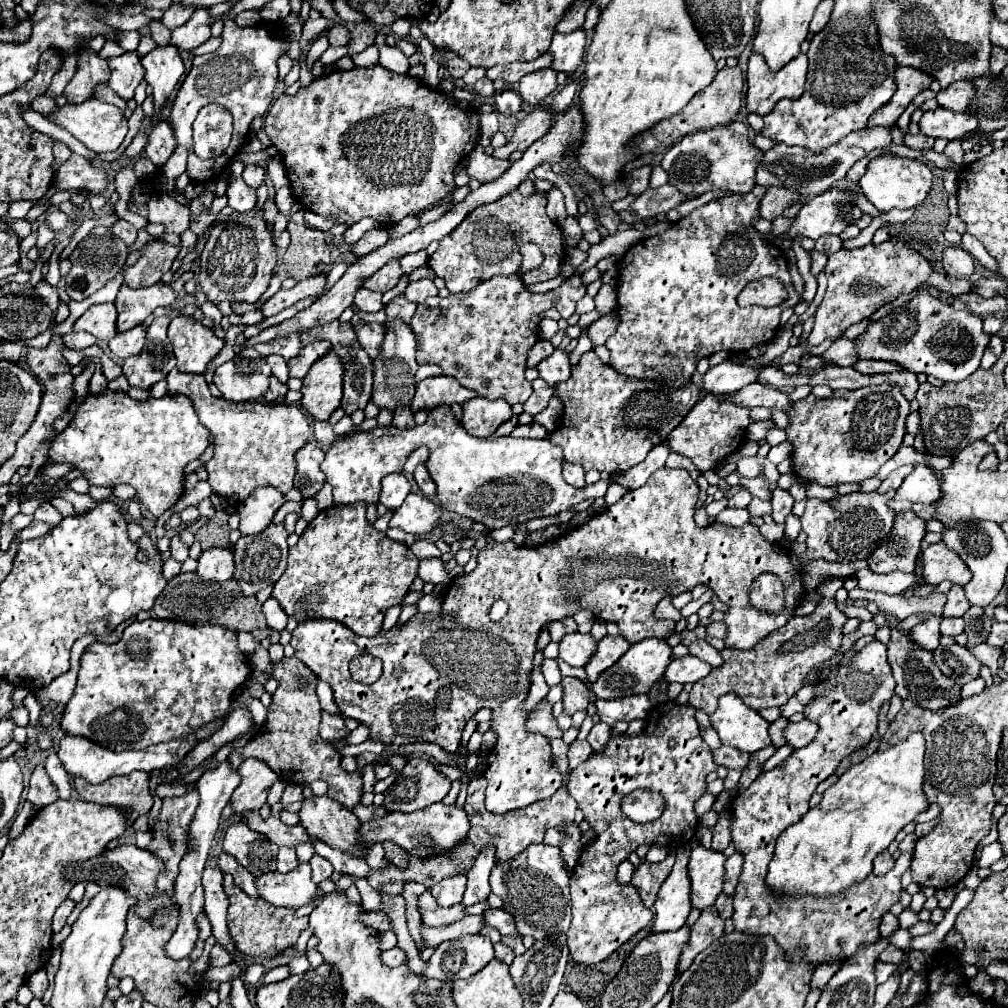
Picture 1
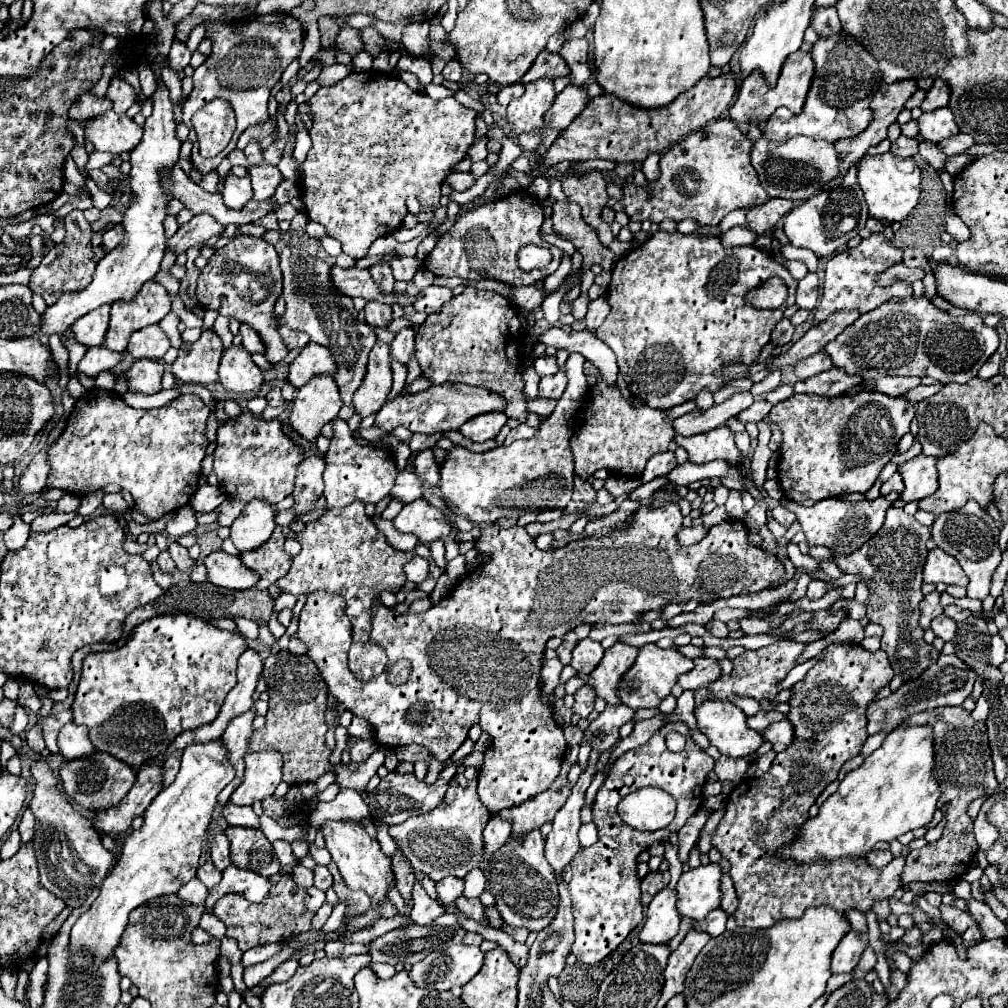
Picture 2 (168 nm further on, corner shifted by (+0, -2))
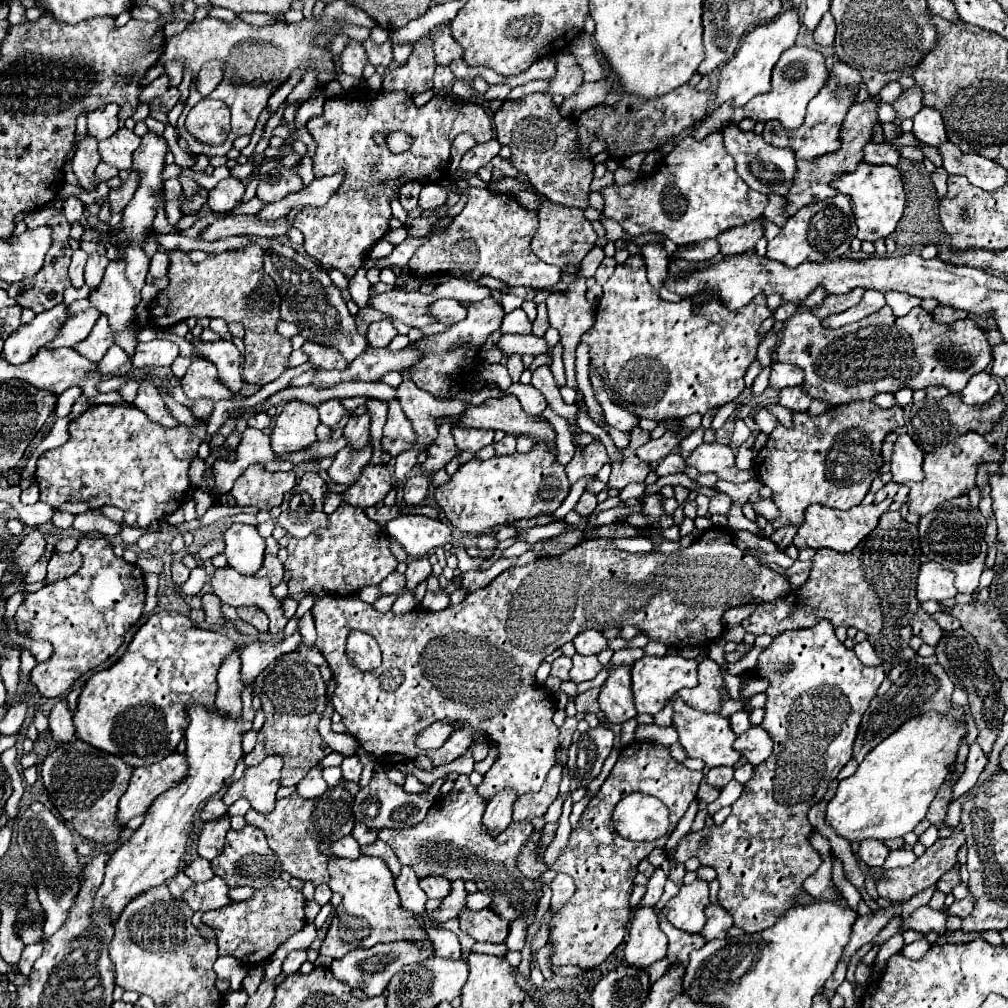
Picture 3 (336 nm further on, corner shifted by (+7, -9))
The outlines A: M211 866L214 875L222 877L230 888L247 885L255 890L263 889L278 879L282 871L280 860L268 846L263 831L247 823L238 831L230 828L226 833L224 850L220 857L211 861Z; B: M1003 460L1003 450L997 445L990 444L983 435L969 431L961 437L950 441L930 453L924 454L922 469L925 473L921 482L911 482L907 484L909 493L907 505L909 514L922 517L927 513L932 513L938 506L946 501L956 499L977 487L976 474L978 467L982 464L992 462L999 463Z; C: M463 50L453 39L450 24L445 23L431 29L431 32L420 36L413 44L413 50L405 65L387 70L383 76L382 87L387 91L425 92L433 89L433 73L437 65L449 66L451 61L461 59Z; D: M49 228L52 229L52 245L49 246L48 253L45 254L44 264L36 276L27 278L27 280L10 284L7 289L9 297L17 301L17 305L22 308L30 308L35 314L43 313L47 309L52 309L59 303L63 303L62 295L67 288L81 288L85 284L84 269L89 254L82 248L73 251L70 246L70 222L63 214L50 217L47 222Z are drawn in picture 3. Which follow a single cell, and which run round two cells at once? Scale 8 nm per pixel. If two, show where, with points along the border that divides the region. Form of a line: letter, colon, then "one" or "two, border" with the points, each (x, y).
A: one
B: one
C: two, border (431, 32), (432, 55), (437, 64)
D: two, border (73, 251), (67, 266), (71, 286)

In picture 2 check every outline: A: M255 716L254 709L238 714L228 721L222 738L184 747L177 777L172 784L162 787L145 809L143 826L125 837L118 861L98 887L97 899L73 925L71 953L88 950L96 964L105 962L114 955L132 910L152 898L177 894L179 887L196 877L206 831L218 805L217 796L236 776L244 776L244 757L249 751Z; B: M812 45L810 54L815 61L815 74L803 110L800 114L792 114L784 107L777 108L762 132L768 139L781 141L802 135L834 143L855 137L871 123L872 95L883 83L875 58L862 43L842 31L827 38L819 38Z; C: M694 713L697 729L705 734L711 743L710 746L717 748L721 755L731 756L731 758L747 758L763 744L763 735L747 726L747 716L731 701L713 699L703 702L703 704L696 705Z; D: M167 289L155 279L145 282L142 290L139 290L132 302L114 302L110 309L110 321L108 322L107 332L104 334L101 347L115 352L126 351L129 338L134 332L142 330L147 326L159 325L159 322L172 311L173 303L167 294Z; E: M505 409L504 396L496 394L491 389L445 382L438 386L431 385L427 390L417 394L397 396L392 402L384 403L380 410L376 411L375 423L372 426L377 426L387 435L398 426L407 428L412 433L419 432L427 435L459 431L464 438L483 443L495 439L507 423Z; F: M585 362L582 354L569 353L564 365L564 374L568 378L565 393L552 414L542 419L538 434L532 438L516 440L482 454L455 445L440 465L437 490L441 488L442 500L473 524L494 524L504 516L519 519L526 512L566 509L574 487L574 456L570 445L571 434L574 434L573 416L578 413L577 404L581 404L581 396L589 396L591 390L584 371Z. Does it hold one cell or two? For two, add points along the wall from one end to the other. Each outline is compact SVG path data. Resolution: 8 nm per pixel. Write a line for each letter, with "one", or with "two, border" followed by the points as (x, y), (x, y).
A: two, border (222, 738), (227, 751), (228, 761), (233, 766), (236, 775)
B: one
C: one
D: one
E: two, border (503, 412), (481, 413), (467, 420), (457, 430)
F: one

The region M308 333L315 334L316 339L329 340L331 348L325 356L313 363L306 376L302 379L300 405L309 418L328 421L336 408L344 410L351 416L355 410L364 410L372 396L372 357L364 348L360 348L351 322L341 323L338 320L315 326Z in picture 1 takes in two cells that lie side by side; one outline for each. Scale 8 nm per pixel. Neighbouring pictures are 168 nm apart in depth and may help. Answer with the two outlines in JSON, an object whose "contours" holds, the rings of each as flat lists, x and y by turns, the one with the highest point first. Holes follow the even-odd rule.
{"contours":[[[338,320,327,322,327,324,315,326,308,333,315,334,316,339,329,340,331,347,343,360,345,373,343,378,342,400,340,408,346,416,351,416,355,410,364,410,370,403,372,396,372,357,368,356,364,348,360,348,356,339,351,322,341,323]],[[332,347,309,368,300,390,300,405,309,418,328,421,331,413,340,408,344,373,343,360]]]}

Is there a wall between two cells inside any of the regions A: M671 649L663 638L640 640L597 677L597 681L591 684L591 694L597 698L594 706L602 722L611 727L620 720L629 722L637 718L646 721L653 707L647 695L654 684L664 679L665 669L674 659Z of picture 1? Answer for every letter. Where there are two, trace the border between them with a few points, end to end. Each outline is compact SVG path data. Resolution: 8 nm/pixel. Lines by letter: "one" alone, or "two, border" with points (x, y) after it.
A: two, border (646, 695), (644, 693), (635, 693), (618, 698), (597, 699)

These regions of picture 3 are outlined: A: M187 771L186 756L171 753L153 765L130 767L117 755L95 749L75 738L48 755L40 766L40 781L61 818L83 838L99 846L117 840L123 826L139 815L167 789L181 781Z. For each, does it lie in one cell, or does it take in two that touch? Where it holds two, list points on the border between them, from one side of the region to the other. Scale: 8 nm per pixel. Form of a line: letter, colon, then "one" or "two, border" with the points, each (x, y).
A: two, border (133, 768), (126, 784), (126, 789), (117, 801), (116, 817), (122, 826)

